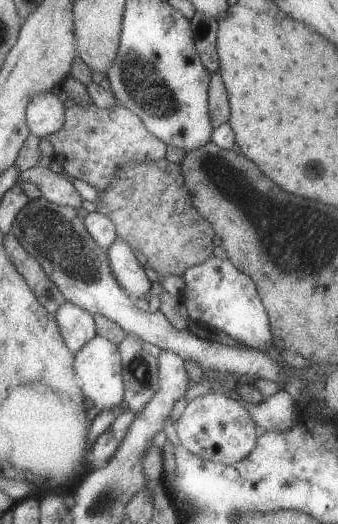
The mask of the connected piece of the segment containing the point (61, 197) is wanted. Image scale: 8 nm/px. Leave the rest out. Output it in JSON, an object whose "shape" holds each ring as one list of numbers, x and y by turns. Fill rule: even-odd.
{"shape":[[35,166,19,171,16,182,34,184,41,191,42,197,53,204,74,209,81,206,82,199,72,183,63,174,53,173,45,166]]}

